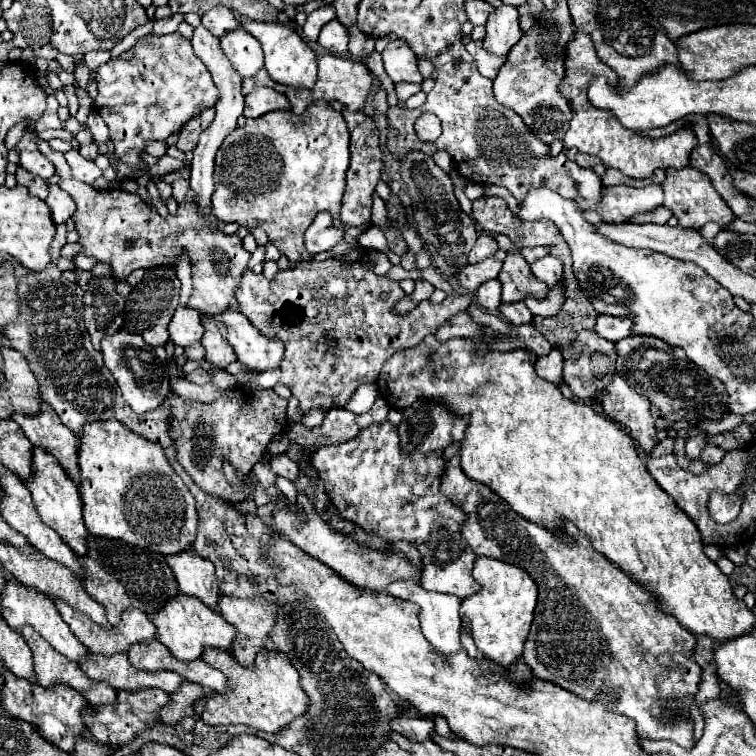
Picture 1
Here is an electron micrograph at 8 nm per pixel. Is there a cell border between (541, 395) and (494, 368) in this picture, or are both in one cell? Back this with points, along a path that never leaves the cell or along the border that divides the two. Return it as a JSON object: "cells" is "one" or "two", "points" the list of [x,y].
{"cells":"one","points":[[525,390],[518,373]]}

